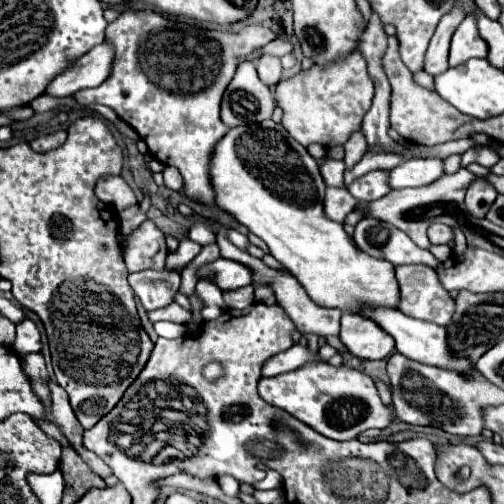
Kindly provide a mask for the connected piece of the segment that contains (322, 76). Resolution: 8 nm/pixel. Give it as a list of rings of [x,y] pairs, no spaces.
[[[358,51],[328,67],[312,65],[308,71],[300,71],[276,85],[276,101],[284,111],[282,125],[304,147],[310,143],[324,147],[344,145],[348,135],[360,127],[372,97],[374,85],[366,73],[366,61]]]

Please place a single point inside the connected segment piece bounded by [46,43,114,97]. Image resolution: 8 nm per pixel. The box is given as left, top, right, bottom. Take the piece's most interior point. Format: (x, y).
(90, 70)

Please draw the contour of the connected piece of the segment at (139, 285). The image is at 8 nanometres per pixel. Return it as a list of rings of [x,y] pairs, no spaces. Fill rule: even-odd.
[[[138,271],[128,275],[128,283],[146,311],[168,305],[174,299],[174,291],[180,289],[180,281],[180,275],[170,271]]]

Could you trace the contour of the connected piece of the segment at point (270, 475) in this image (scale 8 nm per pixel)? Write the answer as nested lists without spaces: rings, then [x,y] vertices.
[[[266,469],[266,477],[253,485],[253,487],[257,490],[270,490],[280,488],[281,486],[281,475],[278,472],[271,469]]]

